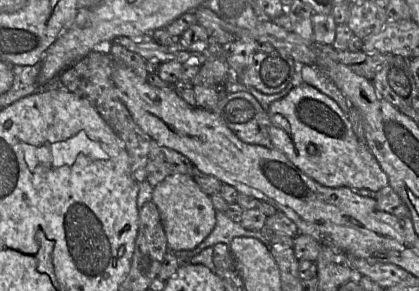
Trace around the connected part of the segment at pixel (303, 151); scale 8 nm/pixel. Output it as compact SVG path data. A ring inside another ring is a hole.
M306 83L299 84L282 99L272 102L267 114L272 147L284 153L292 163L321 185L331 188L347 187L352 190L368 189L374 192L389 186L387 174L368 147L358 141L345 112L333 99L315 87Z

